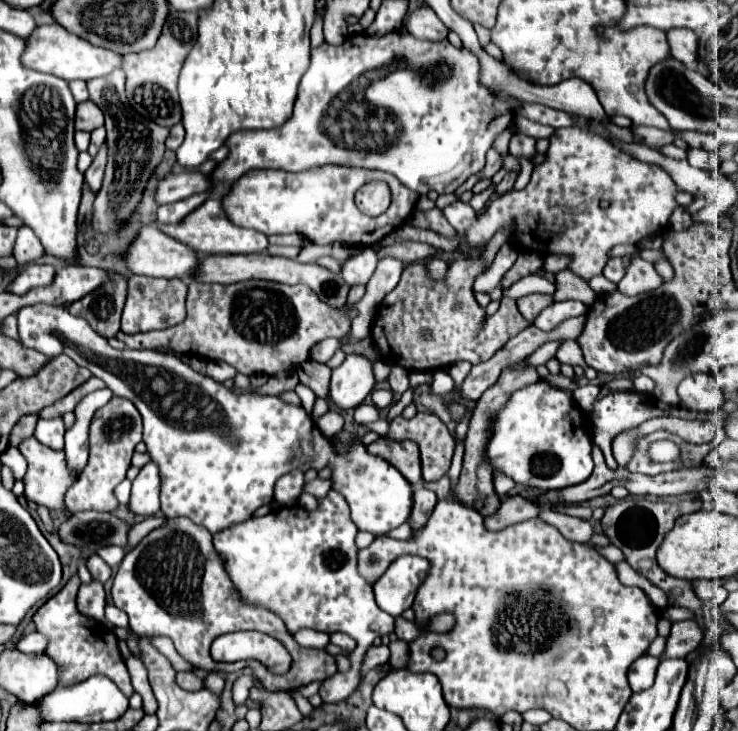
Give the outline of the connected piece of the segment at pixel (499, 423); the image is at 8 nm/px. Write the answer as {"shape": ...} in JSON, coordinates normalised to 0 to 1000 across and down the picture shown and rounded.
{"shape":[[[728,520],[695,539],[668,580],[660,627],[671,643],[684,646],[701,662],[755,670],[787,662],[804,646],[798,577],[776,544],[741,520]]]}

